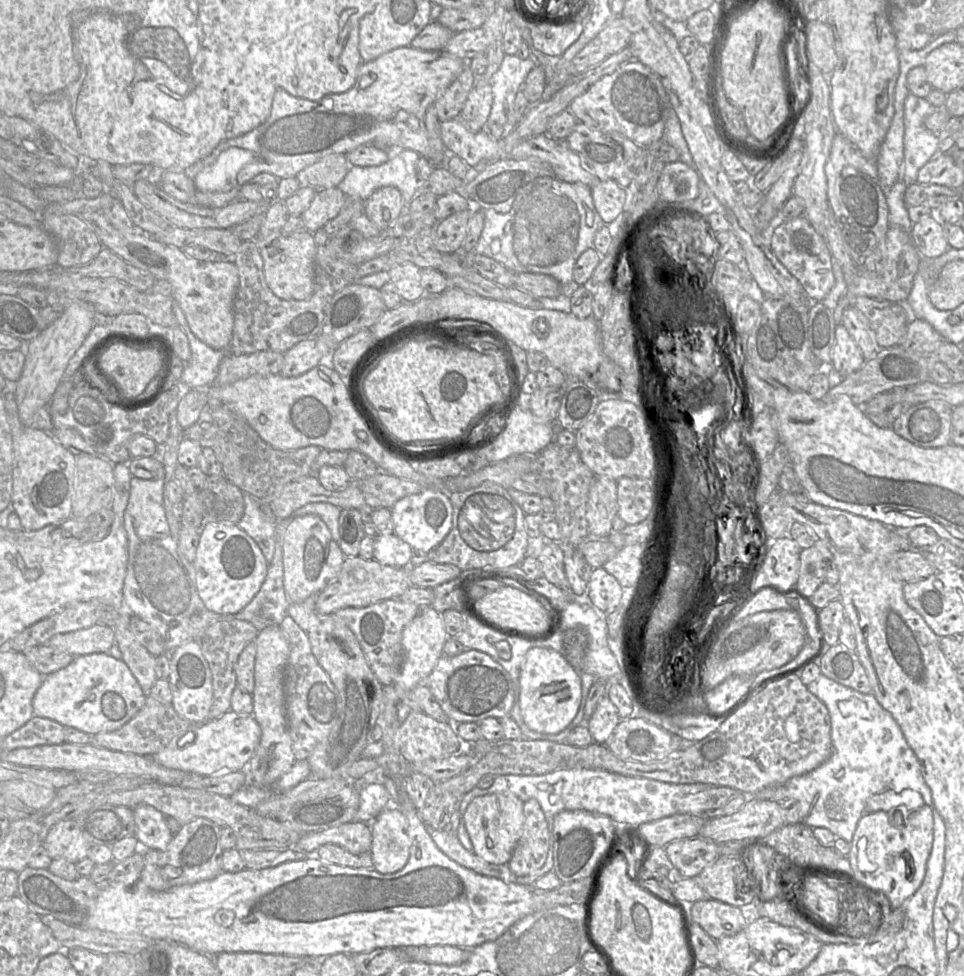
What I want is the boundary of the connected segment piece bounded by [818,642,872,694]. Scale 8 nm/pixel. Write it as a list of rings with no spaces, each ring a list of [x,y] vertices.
[[[823,642],[818,665],[825,677],[858,692],[872,694],[870,681],[856,651],[849,650],[840,643],[830,647]]]

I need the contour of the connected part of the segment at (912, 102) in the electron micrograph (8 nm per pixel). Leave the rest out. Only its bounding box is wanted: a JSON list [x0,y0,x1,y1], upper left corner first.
[904,93,938,183]

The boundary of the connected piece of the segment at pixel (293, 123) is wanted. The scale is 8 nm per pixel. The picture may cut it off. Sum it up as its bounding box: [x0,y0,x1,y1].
[185,46,467,208]

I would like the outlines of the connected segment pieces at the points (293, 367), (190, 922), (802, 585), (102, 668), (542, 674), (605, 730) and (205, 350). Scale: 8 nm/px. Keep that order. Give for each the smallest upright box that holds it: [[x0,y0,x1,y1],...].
[[280,339,325,377],[83,606,551,960],[796,546,825,598],[32,653,146,736],[519,647,581,734],[587,695,621,744],[181,331,228,389]]

